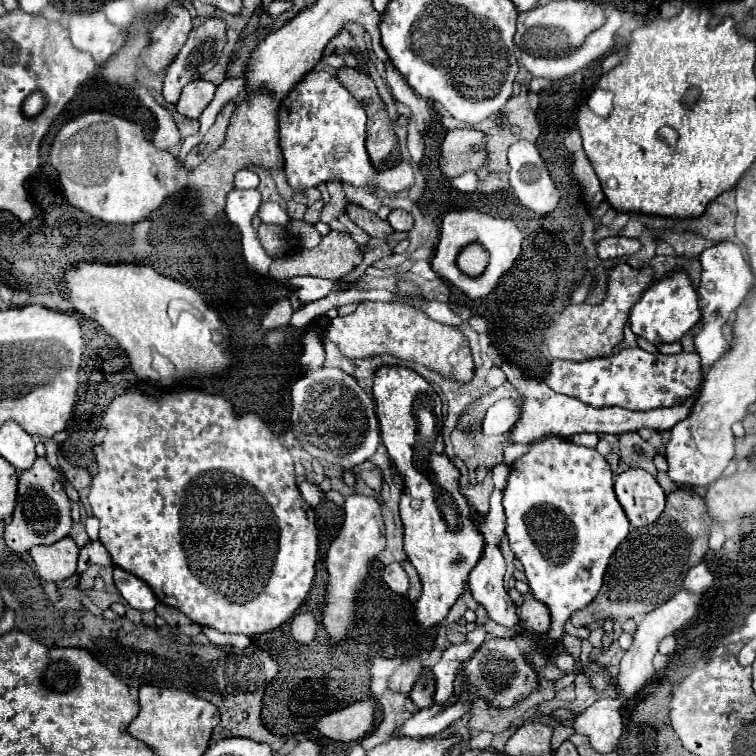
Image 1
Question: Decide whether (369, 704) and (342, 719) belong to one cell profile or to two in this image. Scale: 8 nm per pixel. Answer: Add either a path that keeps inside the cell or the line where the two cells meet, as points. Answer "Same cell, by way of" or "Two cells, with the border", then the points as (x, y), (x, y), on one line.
Same cell, by way of (356, 710)

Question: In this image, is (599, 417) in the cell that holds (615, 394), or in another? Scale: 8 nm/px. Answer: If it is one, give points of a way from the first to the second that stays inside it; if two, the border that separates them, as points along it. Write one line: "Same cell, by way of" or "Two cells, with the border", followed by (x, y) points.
Two cells, with the border (552, 390), (558, 394), (565, 394), (570, 398), (580, 400), (580, 402), (588, 404), (592, 408), (620, 407), (629, 411), (648, 411), (669, 407)

